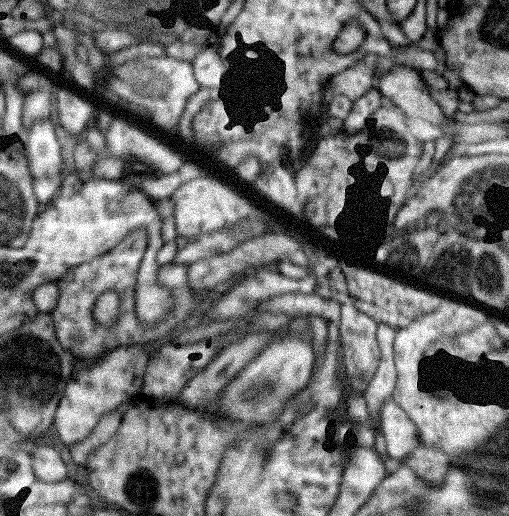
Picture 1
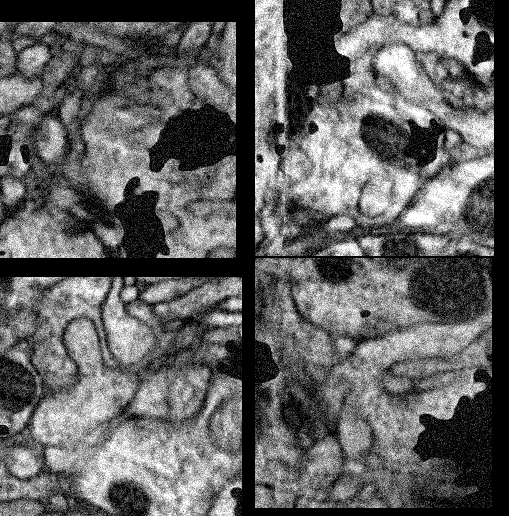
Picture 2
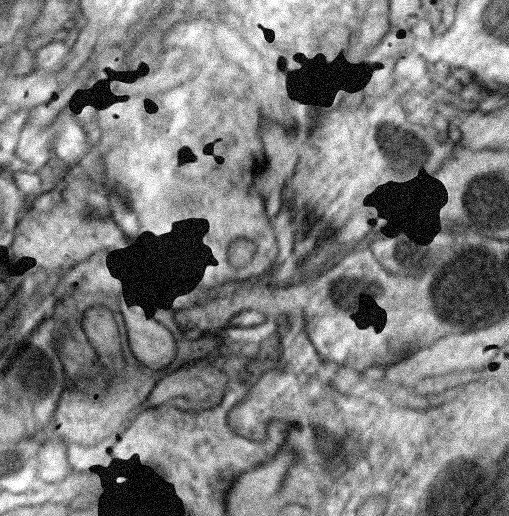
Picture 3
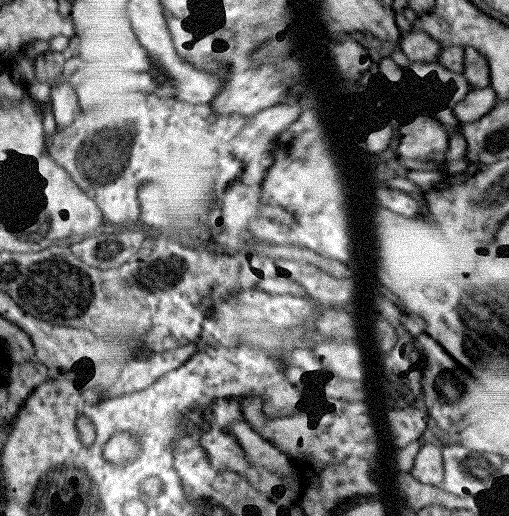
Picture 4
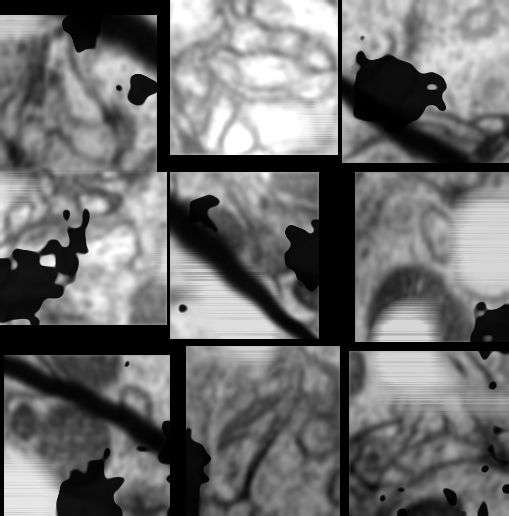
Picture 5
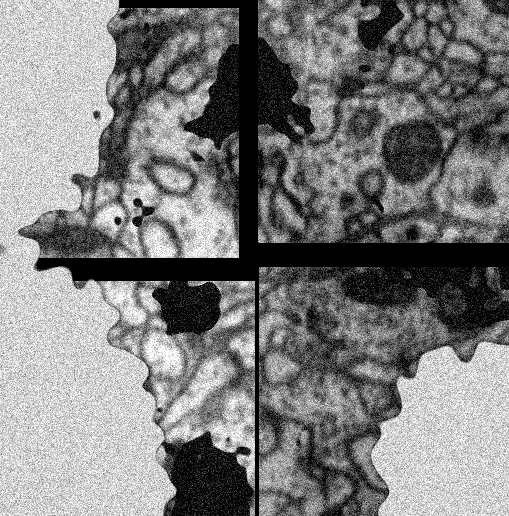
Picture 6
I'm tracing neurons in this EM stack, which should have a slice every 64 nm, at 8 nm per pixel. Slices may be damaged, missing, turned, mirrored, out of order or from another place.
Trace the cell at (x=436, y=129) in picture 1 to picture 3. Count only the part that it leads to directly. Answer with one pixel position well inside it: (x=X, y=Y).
(x=419, y=110)

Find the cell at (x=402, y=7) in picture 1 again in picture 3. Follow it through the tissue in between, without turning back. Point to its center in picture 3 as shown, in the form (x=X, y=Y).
(x=405, y=7)

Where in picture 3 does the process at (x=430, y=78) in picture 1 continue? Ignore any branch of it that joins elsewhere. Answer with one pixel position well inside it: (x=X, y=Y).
(x=449, y=83)

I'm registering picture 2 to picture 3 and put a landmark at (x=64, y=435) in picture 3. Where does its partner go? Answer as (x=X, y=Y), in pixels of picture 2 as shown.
(x=41, y=437)

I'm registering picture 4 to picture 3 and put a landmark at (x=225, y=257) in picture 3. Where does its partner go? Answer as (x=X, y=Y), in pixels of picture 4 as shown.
(x=307, y=224)

